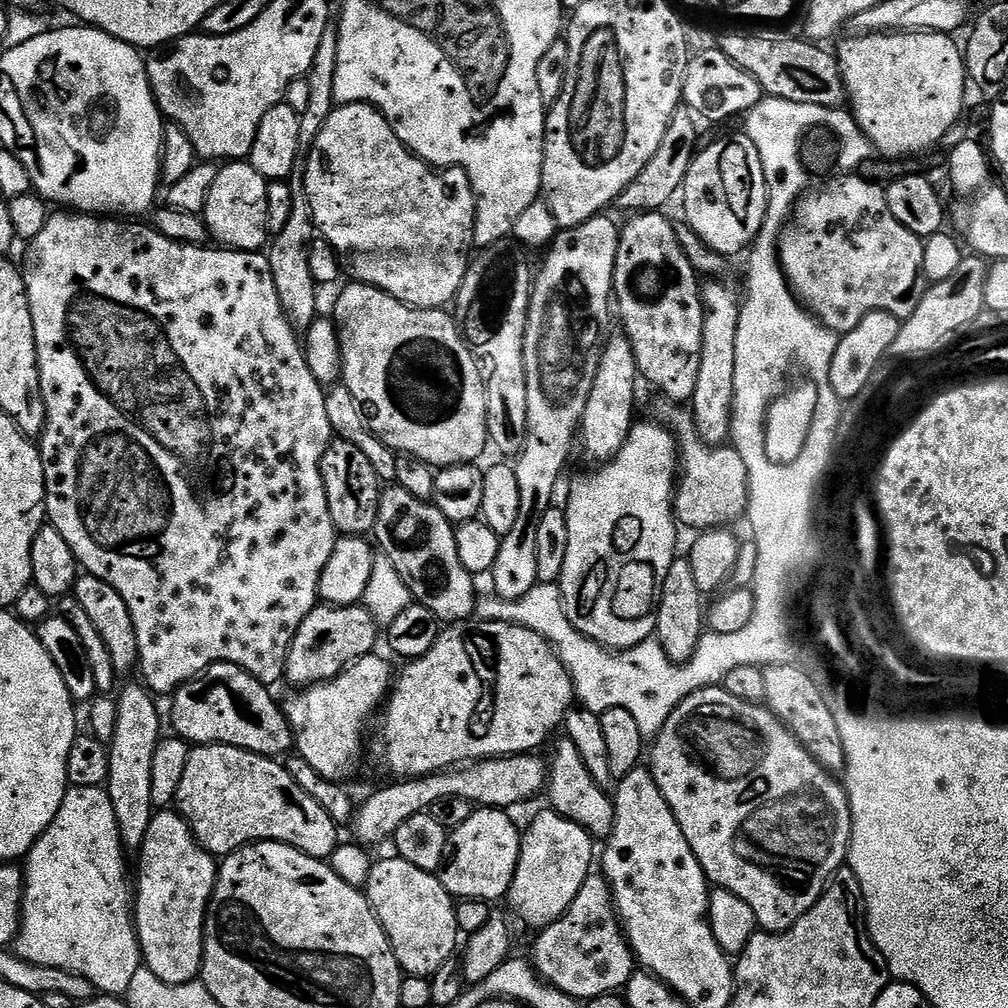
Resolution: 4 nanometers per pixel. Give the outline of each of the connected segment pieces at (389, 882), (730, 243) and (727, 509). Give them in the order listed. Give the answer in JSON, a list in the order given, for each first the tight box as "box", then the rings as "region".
[{"box":[366,858,456,977],"region":[[[399,858],[392,860],[377,859],[372,866],[372,873],[368,879],[366,895],[369,904],[376,912],[384,933],[388,935],[390,946],[398,958],[401,969],[410,976],[432,977],[442,966],[442,962],[453,959],[456,948],[456,904],[454,897],[444,889],[439,875],[418,870],[418,866],[410,866],[410,862]]]},{"box":[682,134,768,257],"region":[[[747,134],[739,135],[716,140],[705,152],[703,149],[692,161],[682,189],[687,227],[721,257],[736,256],[751,249],[768,205],[762,158],[758,158],[758,150]]]},{"box":[670,411,748,530],"region":[[[687,411],[680,412],[670,423],[678,445],[678,483],[672,501],[677,525],[695,530],[732,526],[748,511],[748,475],[746,462],[731,446],[706,446],[696,435],[696,427]]]}]

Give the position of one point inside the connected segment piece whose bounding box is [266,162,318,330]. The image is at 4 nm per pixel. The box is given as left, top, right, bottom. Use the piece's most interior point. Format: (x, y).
(288, 258)

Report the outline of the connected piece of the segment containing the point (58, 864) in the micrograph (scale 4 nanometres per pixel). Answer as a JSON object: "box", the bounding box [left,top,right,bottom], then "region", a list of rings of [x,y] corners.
{"box":[14,787,142,997],"region":[[[69,787],[54,822],[50,822],[50,826],[46,826],[46,830],[40,835],[38,842],[34,842],[34,846],[30,849],[22,864],[24,901],[20,903],[20,932],[14,941],[15,955],[21,956],[26,962],[34,962],[38,966],[82,970],[82,975],[91,980],[93,985],[98,986],[101,993],[123,997],[128,991],[131,980],[134,979],[134,974],[138,974],[138,970],[142,966],[140,942],[136,939],[136,925],[134,923],[134,896],[130,891],[130,880],[128,884],[128,864],[124,859],[126,859],[124,843],[120,837],[118,822],[114,818],[114,806],[110,806],[107,791],[103,787]]]}

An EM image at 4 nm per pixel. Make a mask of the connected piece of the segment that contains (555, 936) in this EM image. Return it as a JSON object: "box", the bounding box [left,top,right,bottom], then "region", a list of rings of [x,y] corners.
{"box":[530,874,637,1002],"region":[[[590,874],[578,890],[578,898],[550,927],[539,933],[532,948],[530,963],[545,984],[578,1002],[619,993],[632,973],[637,971],[636,957],[624,934],[612,903],[612,889],[603,875]]]}

